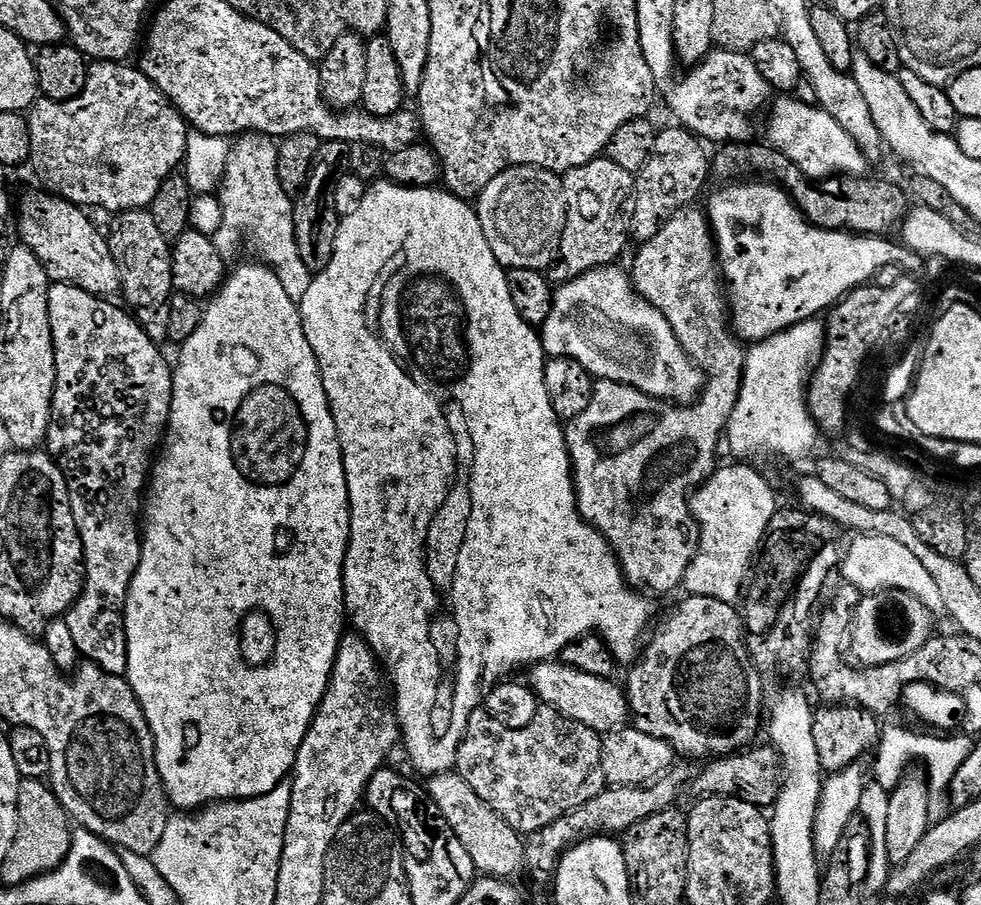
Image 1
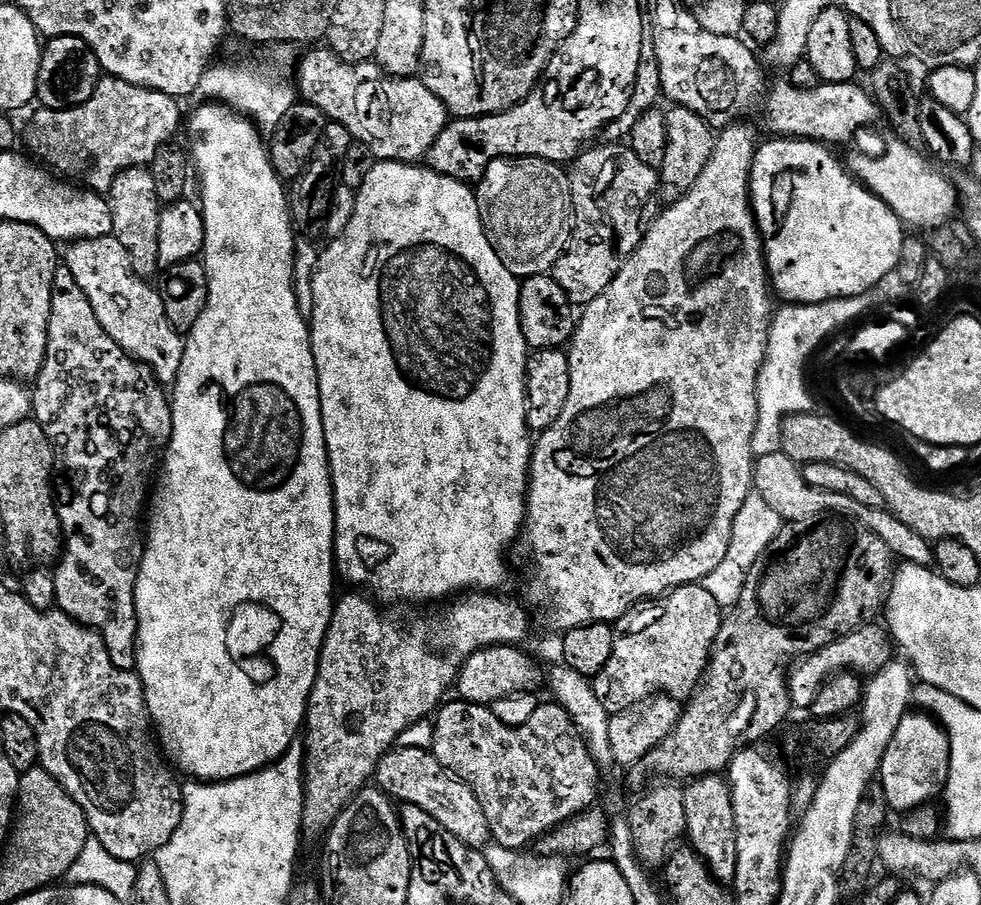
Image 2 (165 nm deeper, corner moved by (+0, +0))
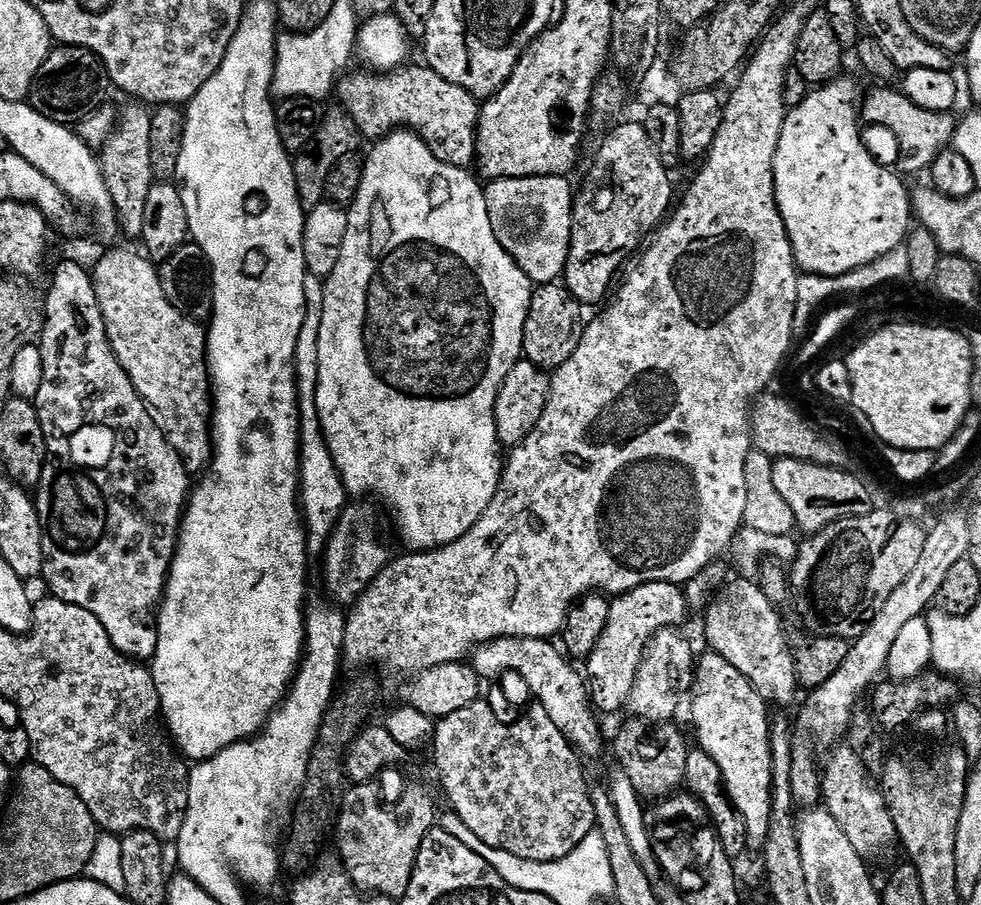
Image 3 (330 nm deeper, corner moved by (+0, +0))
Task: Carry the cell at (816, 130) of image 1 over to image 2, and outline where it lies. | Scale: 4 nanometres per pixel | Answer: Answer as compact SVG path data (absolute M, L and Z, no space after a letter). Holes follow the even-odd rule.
M893 139L891 143L881 156L854 157L851 171L855 179L876 199L882 201L899 218L901 224L913 224L916 228L928 228L927 230L943 228L953 219L951 216L955 214L956 208L958 212L957 189L944 178L943 171L937 170L927 159L924 161L913 145L904 144L897 139Z

